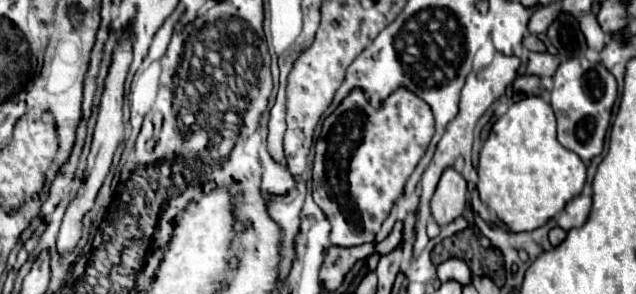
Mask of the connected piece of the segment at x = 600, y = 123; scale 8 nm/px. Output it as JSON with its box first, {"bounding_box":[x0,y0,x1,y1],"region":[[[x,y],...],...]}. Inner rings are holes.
{"bounding_box":[551,57,617,161],"region":[[[573,57],[561,63],[553,81],[551,107],[557,117],[559,143],[577,153],[583,161],[589,161],[603,151],[611,109],[617,99],[617,81],[601,63],[591,63],[585,57]]]}

